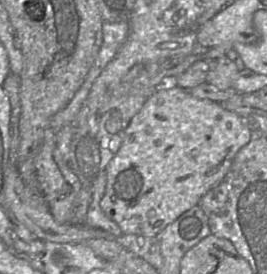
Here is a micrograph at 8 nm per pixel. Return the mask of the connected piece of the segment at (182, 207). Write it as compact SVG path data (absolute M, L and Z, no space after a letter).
M173 82L164 84L164 88L157 89L144 103L139 112L132 118L125 130L122 143L112 157L106 168L107 184L105 194L100 202L104 213L114 220L123 234L137 234L144 236L156 236L167 225L174 222L180 215L199 204L201 198L213 187L218 185L227 174L237 152L247 145L251 139L251 128L246 120L235 112L229 111L220 103L199 99L191 95L187 90L175 85Z

